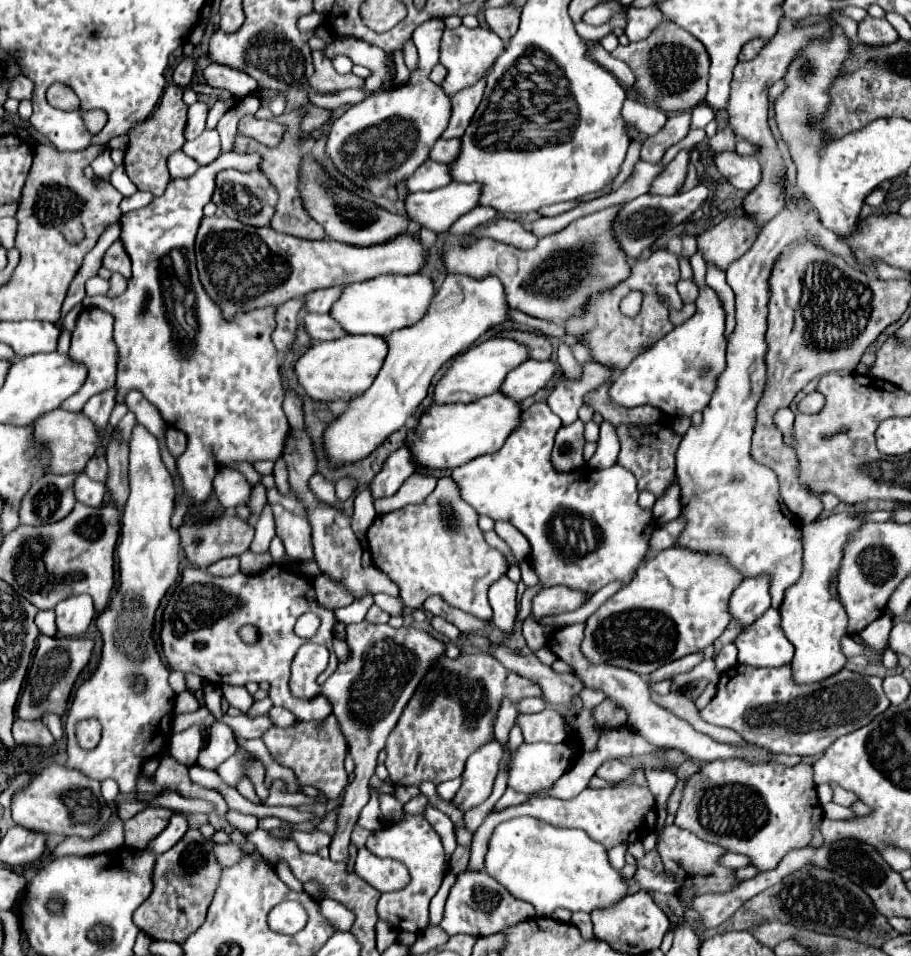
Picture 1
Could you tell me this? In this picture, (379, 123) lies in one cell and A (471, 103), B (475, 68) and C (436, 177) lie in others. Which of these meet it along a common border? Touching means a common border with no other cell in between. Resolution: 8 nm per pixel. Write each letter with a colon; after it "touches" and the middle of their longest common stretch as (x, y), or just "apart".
A: touches (449, 117)
B: touches (439, 44)
C: touches (416, 170)

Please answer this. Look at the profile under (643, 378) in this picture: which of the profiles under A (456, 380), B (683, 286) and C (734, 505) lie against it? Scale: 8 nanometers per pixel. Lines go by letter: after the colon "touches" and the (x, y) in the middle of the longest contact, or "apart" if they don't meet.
A: apart
B: touches (697, 295)
C: touches (718, 376)

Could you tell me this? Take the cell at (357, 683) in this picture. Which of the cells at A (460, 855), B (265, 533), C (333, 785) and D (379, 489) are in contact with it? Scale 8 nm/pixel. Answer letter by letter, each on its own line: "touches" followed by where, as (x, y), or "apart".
A: apart
B: apart
C: touches (340, 732)
D: apart

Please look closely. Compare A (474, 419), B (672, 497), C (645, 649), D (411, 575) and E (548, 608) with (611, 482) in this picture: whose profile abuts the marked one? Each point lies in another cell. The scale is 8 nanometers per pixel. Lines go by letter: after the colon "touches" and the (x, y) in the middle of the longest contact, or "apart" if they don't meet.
A: touches (495, 451)
B: touches (653, 518)
C: touches (633, 574)
D: touches (461, 497)
E: touches (568, 587)

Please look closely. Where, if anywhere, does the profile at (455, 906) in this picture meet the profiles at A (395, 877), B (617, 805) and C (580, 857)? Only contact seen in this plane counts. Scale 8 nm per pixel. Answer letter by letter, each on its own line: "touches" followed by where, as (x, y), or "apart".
A: apart
B: touches (474, 871)
C: touches (509, 891)

